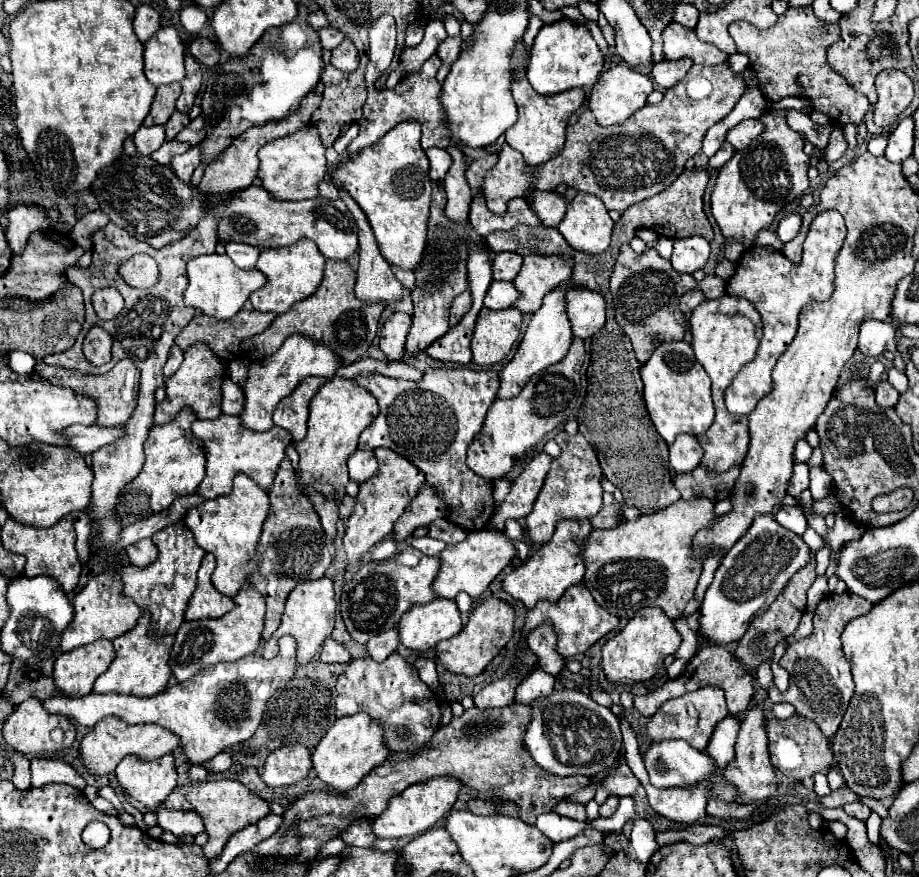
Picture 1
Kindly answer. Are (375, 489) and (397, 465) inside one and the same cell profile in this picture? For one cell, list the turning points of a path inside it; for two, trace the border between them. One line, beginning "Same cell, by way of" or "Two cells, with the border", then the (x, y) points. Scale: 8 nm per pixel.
Same cell, by way of (386, 475)

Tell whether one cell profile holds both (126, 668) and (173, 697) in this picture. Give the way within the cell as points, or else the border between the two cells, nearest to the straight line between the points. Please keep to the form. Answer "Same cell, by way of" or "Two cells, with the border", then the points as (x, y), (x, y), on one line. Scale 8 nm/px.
Two cells, with the border (93, 693), (133, 694), (142, 698), (149, 698), (152, 696), (156, 696), (156, 694), (163, 692), (167, 688)

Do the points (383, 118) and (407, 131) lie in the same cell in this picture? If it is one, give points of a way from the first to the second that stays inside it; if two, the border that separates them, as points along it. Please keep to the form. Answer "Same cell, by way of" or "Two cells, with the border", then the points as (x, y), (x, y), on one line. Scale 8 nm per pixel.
Two cells, with the border (349, 161), (350, 158), (356, 157), (366, 148), (379, 142), (396, 124), (407, 122), (408, 120), (415, 120), (421, 124), (421, 145), (425, 151)

